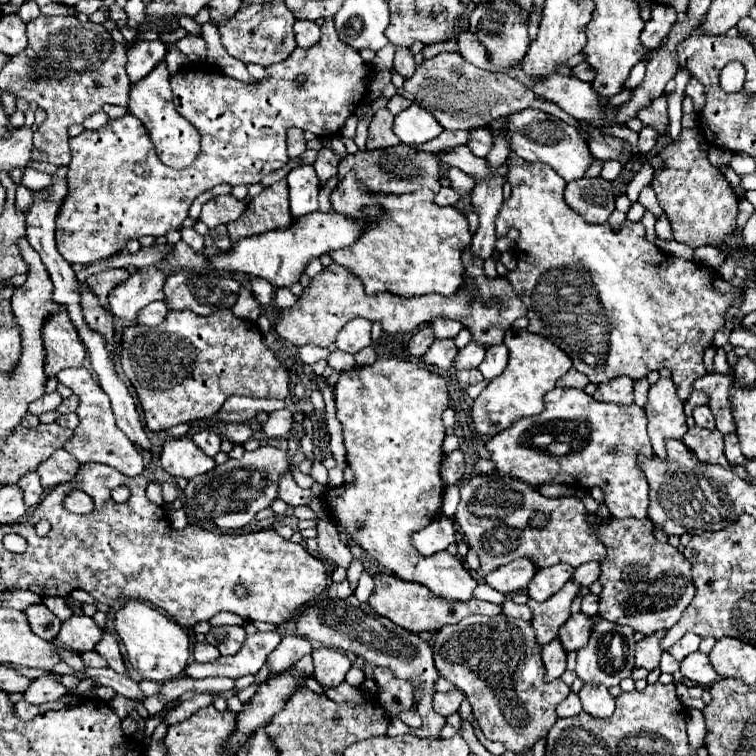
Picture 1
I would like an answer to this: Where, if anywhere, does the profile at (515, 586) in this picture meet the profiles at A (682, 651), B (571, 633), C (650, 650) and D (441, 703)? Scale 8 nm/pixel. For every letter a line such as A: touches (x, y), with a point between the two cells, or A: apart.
A: apart
B: apart
C: apart
D: apart

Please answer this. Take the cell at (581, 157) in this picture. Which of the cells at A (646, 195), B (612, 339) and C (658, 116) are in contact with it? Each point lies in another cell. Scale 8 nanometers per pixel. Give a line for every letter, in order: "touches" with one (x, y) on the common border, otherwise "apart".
A: apart
B: touches (542, 162)
C: apart

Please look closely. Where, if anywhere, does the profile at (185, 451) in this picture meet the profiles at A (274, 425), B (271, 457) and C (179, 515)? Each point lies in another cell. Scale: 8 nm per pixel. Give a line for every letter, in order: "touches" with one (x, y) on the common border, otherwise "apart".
A: apart
B: touches (202, 473)
C: apart

